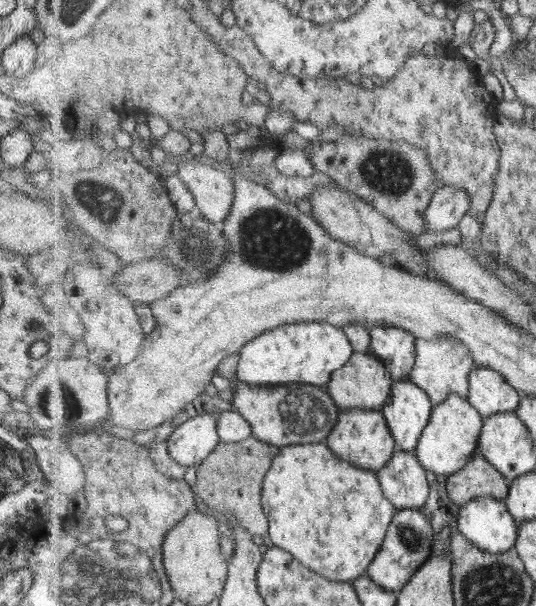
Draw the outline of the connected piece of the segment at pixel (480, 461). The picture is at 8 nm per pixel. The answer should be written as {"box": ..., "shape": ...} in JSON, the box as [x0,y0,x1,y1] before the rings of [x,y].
{"box":[446,454,510,509],"shape":[[[477,454],[461,471],[448,476],[446,489],[451,502],[461,509],[483,497],[505,501],[510,484],[494,464]]]}

